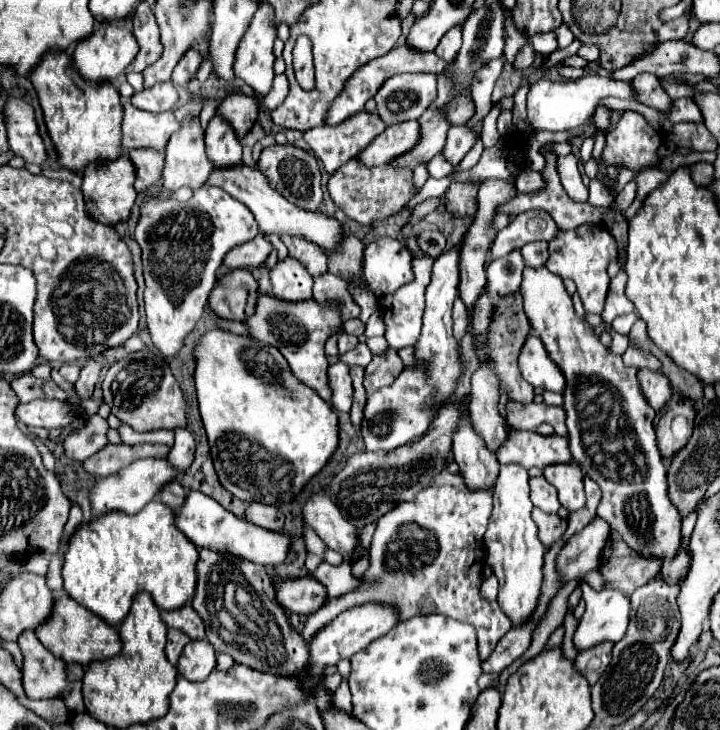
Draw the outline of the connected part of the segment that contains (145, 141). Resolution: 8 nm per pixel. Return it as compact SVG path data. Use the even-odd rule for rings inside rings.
M129 100L123 102L123 150L131 148L155 148L165 150L173 132L179 130L179 122L173 112L145 112L137 110Z

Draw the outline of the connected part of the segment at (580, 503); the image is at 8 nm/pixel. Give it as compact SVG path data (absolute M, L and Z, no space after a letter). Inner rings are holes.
M575 462L569 464L553 464L543 468L543 476L551 482L559 492L559 502L569 510L579 510L585 506L585 492L583 492L583 472Z

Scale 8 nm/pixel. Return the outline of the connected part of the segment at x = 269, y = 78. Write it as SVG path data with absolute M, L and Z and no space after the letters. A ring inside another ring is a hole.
M259 4L253 22L249 22L249 30L243 34L239 46L237 46L237 58L233 64L235 76L239 76L243 82L247 82L257 94L267 94L273 84L273 42L277 38L277 26L275 26L275 14L269 4Z

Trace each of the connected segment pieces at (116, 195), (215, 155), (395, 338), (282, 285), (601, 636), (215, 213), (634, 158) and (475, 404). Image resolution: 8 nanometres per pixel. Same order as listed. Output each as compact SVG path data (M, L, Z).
M121 154L121 158L115 162L101 162L101 164L87 166L83 172L83 184L81 184L87 214L95 222L103 222L107 226L117 226L119 222L125 222L137 198L133 180L135 180L135 168L127 154Z
M213 116L205 130L207 156L213 160L215 168L235 166L241 162L241 144L235 130L221 116Z
M415 256L413 262L413 282L401 286L401 290L393 292L387 300L385 296L379 298L379 312L383 316L383 322L385 322L385 340L389 346L393 346L395 350L401 350L405 346L413 346L417 342L417 336L421 334L421 316L423 316L423 306L425 306L425 286L429 284L429 278L431 278L431 268L433 268L433 258L429 256Z
M285 258L279 260L271 270L269 278L273 284L273 296L283 298L283 300L305 300L311 298L311 288L313 288L313 278L297 262L297 258Z
M581 580L581 590L587 608L573 638L577 650L591 648L605 640L609 642L621 640L629 626L629 614L631 614L629 596L613 588L595 592L583 580Z
M201 186L187 202L179 202L165 196L145 196L139 208L141 216L135 228L135 240L141 246L143 258L143 276L145 276L145 314L147 314L147 328L151 334L153 344L165 354L175 356L185 336L193 330L195 322L201 318L207 298L215 286L217 270L225 258L225 254L259 234L259 226L249 212L249 208L235 198L231 198L225 190L217 186Z
M623 112L617 126L607 134L603 160L605 164L625 164L631 170L647 168L659 162L657 148L661 144L663 136L655 132L641 114Z
M481 362L471 376L469 412L473 428L483 436L491 452L495 452L497 446L507 436L507 428L499 414L497 402L499 402L499 378L489 368L487 362Z

